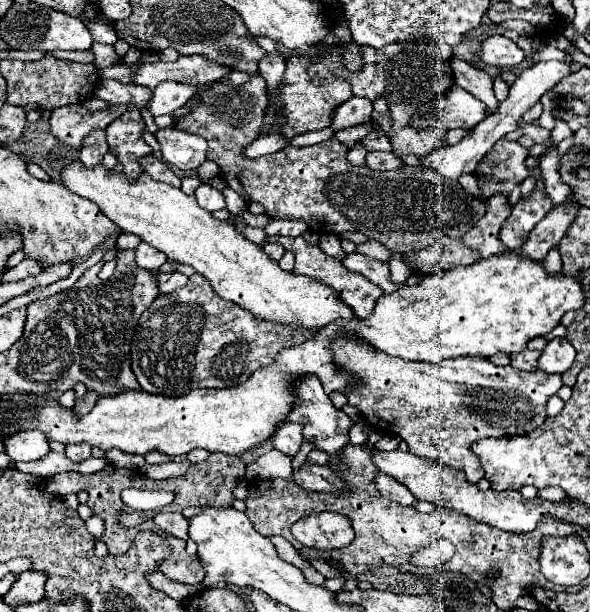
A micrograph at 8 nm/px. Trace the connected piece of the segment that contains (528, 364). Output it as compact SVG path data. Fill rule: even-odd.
M521 351L511 355L511 367L519 369L519 371L535 371L537 369L537 359L539 359L541 351Z

